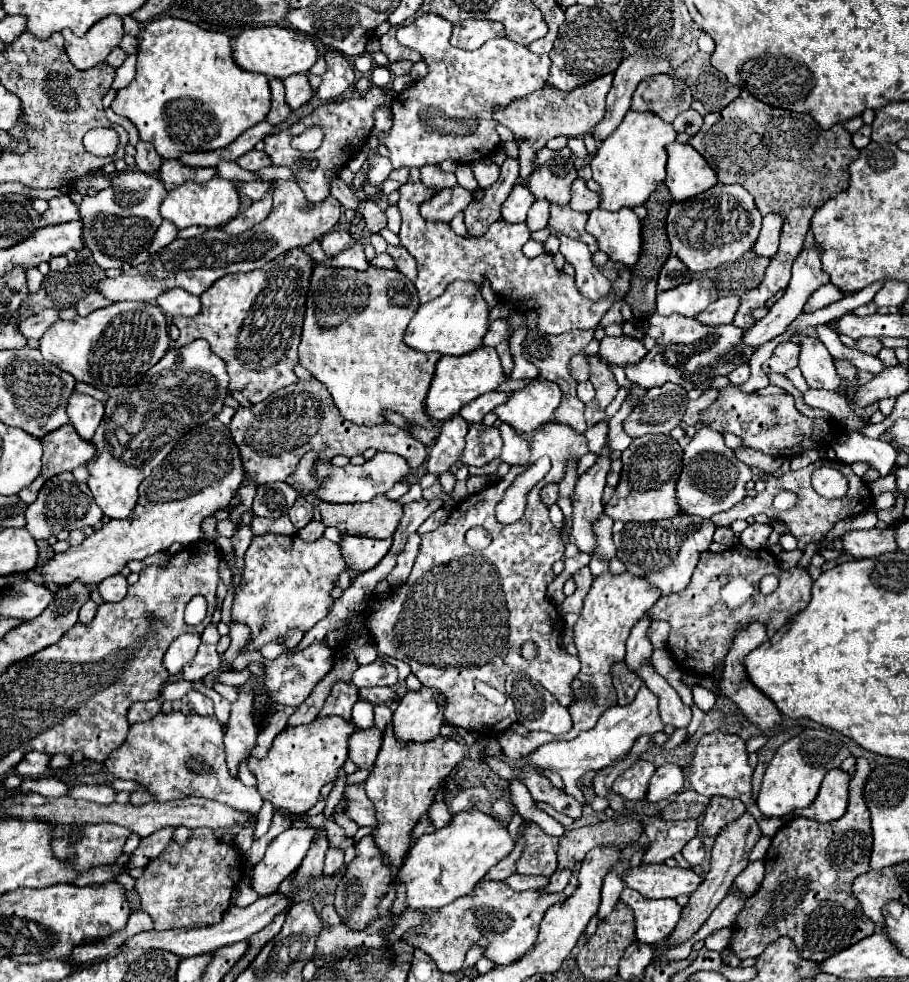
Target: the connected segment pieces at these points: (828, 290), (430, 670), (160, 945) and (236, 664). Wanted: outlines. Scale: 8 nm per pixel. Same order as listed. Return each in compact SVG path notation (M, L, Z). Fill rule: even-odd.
M827 283L827 285L819 287L819 289L807 299L807 303L805 303L805 307L803 307L803 313L813 313L817 311L817 309L821 309L821 307L827 307L827 305L839 301L841 297L843 297L841 291L839 291L835 285Z
M555 421L539 427L531 441L529 465L549 455L551 471L527 493L523 517L511 525L495 519L497 503L525 471L525 467L511 467L499 483L485 487L457 505L447 523L431 533L423 533L409 579L373 603L367 615L367 629L377 643L379 655L405 661L423 685L439 689L447 703L445 721L449 725L491 735L507 731L517 721L512 699L507 697L505 705L495 705L475 691L473 681L483 679L487 685L505 693L505 677L515 671L523 671L543 683L561 705L571 705L571 679L579 673L579 659L567 655L559 645L565 623L547 597L547 587L555 579L551 565L563 557L565 545L539 493L547 481L561 479L563 463L567 463L569 455L579 459L587 451L585 437L575 435L569 427ZM477 525L491 533L493 543L489 549L473 551L467 547L465 531ZM445 641L451 641L447 651ZM525 641L537 645L537 657L521 657Z
M277 891L277 895L259 897L259 899L257 899L255 903L251 903L249 907L235 907L235 905L231 905L231 907L225 911L221 923L217 923L217 925L209 925L209 927L183 927L183 929L171 929L171 931L143 931L143 933L131 937L129 941L125 941L123 947L129 947L129 949L137 949L137 947L141 947L141 949L149 949L149 947L153 947L153 949L163 949L163 951L171 951L171 953L179 955L181 959L183 959L183 957L201 955L201 953L211 953L211 951L215 951L215 949L219 949L219 947L225 947L225 945L229 945L229 943L243 941L243 939L247 939L247 937L251 937L253 933L261 931L261 929L267 927L267 925L273 921L273 917L275 917L279 911L283 911L287 905L289 905L289 897Z
M247 651L243 654L240 654L233 662L233 670L234 671L241 671L241 669L245 669L251 662L258 661L263 663L265 659L260 654L259 651Z

